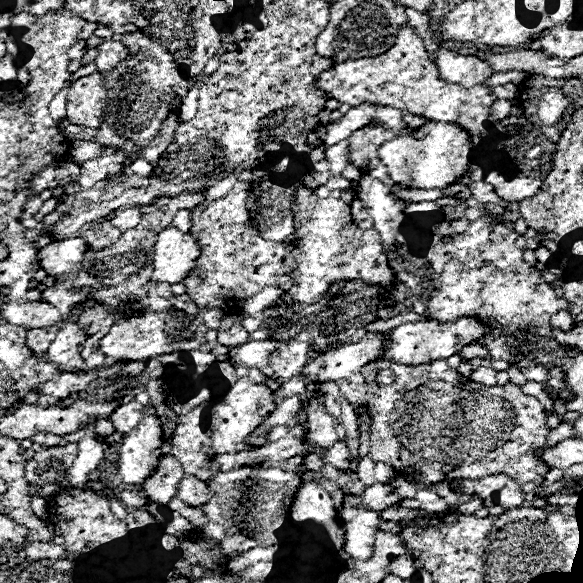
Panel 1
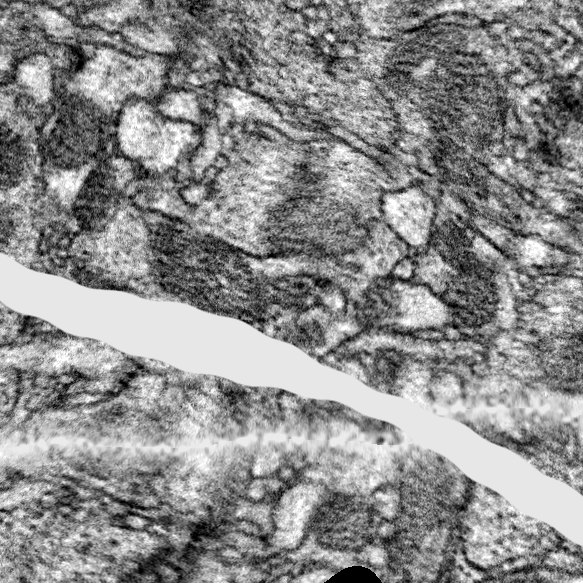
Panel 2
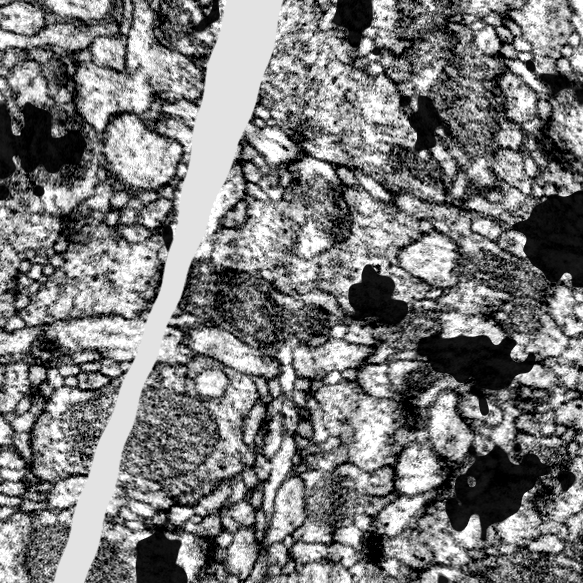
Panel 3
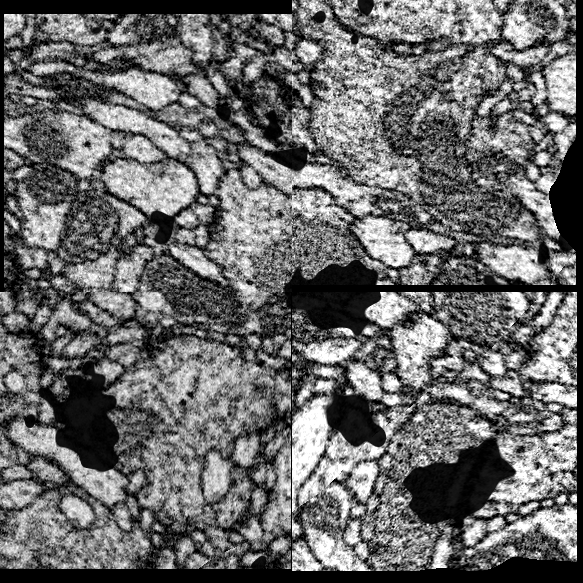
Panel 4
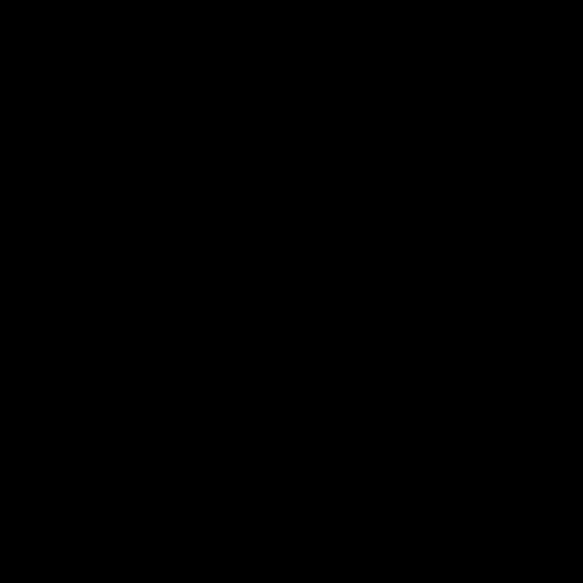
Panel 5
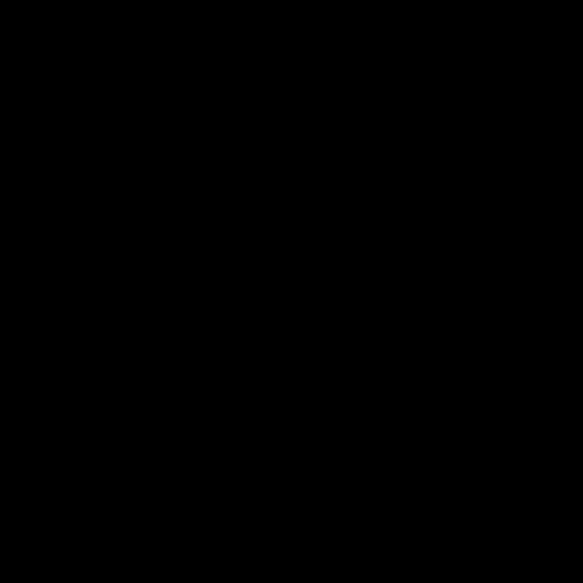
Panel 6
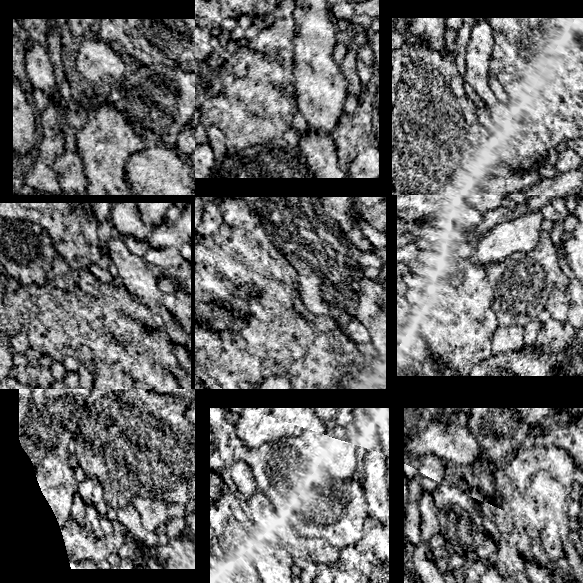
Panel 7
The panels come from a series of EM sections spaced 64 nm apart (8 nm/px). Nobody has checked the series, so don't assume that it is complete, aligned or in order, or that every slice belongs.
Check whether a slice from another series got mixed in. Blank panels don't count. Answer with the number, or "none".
none

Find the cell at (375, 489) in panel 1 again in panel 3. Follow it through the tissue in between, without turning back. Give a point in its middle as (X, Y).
(242, 514)

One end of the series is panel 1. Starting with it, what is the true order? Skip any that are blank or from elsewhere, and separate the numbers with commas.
1, 3, 7, 2, 4

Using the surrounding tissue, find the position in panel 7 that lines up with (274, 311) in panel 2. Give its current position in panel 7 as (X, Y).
(353, 278)

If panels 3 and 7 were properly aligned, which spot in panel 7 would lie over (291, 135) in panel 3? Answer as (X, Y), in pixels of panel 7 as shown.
(140, 300)

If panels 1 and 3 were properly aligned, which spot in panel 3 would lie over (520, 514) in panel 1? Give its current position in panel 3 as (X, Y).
(60, 514)

